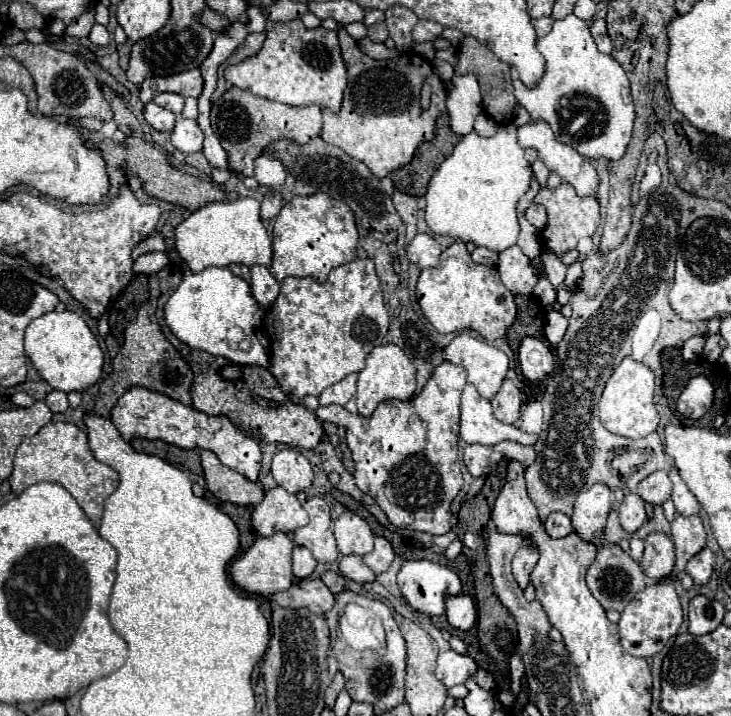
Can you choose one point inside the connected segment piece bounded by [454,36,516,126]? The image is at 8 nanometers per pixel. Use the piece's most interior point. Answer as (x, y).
(494, 76)

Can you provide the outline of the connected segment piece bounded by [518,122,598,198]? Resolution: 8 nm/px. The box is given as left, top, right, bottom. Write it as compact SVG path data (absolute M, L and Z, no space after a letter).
M530 122L526 126L518 126L518 142L520 142L522 148L534 148L538 152L538 158L544 160L544 164L548 166L548 170L556 172L564 182L572 184L576 188L578 196L592 196L592 198L596 198L596 192L598 192L598 174L596 174L594 164L588 158L580 156L574 148L570 148L566 144L560 144L554 138L554 134L552 134L552 130L550 130L548 124L544 124L544 122L534 124L534 122Z

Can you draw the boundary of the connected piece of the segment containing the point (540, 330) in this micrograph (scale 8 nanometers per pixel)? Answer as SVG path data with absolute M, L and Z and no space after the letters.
M516 296L516 306L518 306L516 322L506 334L506 340L514 352L520 340L526 336L544 340L544 318L546 318L546 308L534 296Z

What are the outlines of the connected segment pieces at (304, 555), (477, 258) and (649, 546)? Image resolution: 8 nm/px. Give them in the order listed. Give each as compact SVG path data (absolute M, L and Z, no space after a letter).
M296 546L292 552L292 572L296 578L308 578L316 568L316 560L308 548Z
M476 248L472 252L472 260L476 264L484 264L484 266L496 266L496 254L488 248Z
M652 532L644 540L644 546L644 558L640 562L642 570L656 582L664 582L662 578L666 578L674 568L674 544L670 536Z

